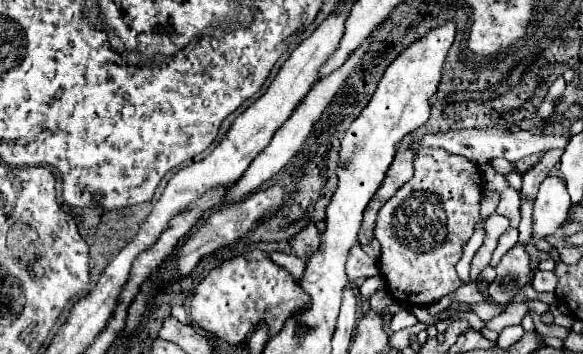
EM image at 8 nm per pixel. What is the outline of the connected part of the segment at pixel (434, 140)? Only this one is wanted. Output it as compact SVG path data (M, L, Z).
M479 128L479 130L453 130L453 132L445 132L445 134L427 134L423 136L419 142L411 144L409 148L421 148L421 146L435 146L435 148L445 148L447 152L453 154L461 154L467 160L471 160L477 166L485 166L489 164L493 158L505 158L509 162L517 162L525 156L531 156L535 152L547 152L551 148L565 148L567 140L561 136L535 136L533 132L507 132L507 130L499 130L499 128Z

